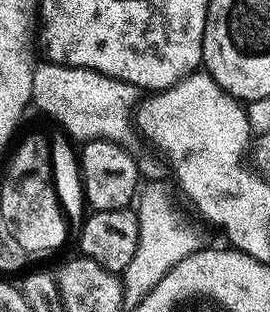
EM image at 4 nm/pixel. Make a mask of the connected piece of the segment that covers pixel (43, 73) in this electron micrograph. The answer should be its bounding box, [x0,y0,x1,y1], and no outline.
[31,62,141,146]

